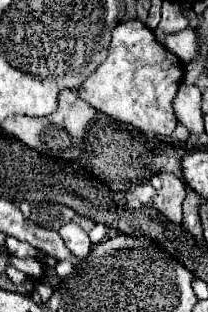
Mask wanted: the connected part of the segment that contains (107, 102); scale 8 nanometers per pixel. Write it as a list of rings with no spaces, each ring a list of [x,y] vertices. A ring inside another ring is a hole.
[[[140,19],[120,21],[112,31],[106,61],[78,87],[78,97],[88,101],[96,111],[116,121],[134,125],[144,133],[172,135],[178,121],[174,115],[174,95],[184,77],[184,65],[170,53]]]

